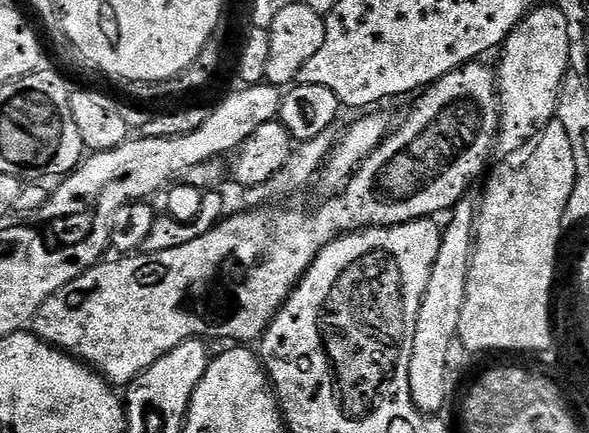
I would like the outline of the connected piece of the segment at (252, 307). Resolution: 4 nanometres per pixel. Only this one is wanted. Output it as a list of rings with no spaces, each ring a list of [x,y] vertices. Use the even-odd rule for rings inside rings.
[[[473,62],[463,64],[456,68],[450,74],[446,74],[441,80],[434,84],[429,84],[415,97],[416,105],[408,112],[408,117],[400,125],[393,127],[384,141],[372,151],[368,157],[363,160],[344,185],[339,194],[328,198],[328,201],[321,206],[317,212],[291,212],[284,206],[272,206],[263,208],[253,208],[251,210],[237,211],[237,216],[229,215],[221,219],[219,224],[215,224],[202,238],[194,238],[194,242],[186,242],[186,246],[178,246],[175,250],[162,250],[161,252],[144,252],[143,254],[128,254],[123,258],[105,259],[99,264],[95,264],[90,270],[86,270],[72,284],[68,284],[62,290],[55,292],[38,310],[38,314],[32,320],[31,331],[40,339],[48,344],[53,344],[55,348],[61,348],[70,356],[75,356],[77,360],[84,361],[89,368],[96,369],[109,384],[113,386],[127,386],[146,371],[158,358],[170,354],[182,342],[194,340],[197,338],[209,338],[213,336],[216,340],[228,340],[224,342],[256,342],[264,335],[265,330],[270,326],[270,322],[280,312],[281,306],[288,301],[288,295],[292,289],[300,283],[300,279],[306,274],[306,270],[318,258],[318,254],[330,241],[337,240],[349,232],[358,232],[365,228],[389,228],[395,224],[405,224],[411,220],[423,220],[425,218],[439,217],[439,212],[447,213],[455,208],[456,203],[465,199],[468,187],[479,178],[485,175],[484,167],[488,164],[488,159],[492,156],[492,147],[495,149],[498,144],[498,133],[500,130],[500,93],[498,91],[498,76],[495,71],[492,72],[484,65],[484,62]]]

